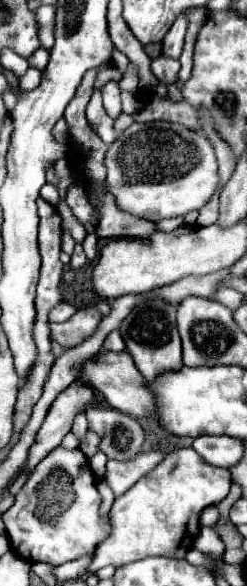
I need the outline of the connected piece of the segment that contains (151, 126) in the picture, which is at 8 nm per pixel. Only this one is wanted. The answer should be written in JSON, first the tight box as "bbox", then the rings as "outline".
{"bbox":[105,122,219,222],"outline":[[[135,122],[105,156],[107,188],[133,216],[157,222],[203,208],[219,186],[217,158],[205,134],[173,122]]]}

